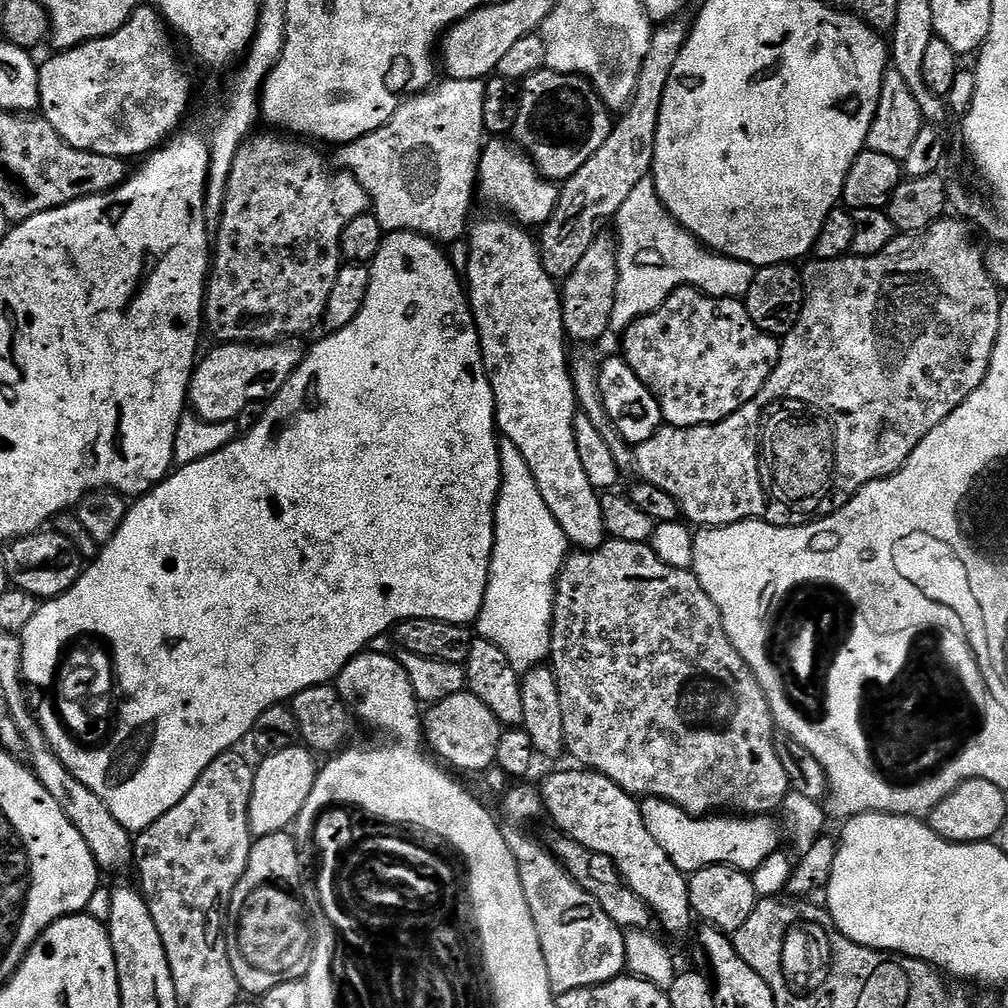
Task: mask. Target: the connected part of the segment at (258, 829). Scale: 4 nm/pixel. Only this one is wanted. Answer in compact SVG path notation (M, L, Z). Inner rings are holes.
M297 746L267 753L261 764L255 765L254 794L250 794L250 830L253 837L283 832L295 821L296 815L306 806L310 790L318 771L317 757L307 747Z

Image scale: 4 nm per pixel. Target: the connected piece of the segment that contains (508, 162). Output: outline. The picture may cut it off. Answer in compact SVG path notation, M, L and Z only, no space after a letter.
M492 138L480 150L478 196L521 226L543 226L558 206L560 188L553 181L547 180L536 169L536 163L511 139Z

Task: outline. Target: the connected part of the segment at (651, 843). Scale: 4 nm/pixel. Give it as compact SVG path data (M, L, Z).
M585 768L573 769L554 772L543 782L542 786L540 785L541 800L544 803L545 813L552 818L551 823L575 841L581 842L582 846L586 846L588 850L594 850L595 853L604 854L610 858L631 889L648 904L657 916L659 924L661 922L672 934L684 933L691 926L692 920L694 921L687 875L677 868L666 850L648 832L639 801L600 772Z

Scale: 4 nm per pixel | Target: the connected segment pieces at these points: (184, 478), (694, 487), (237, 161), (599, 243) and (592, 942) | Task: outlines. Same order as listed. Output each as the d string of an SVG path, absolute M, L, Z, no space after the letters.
M418 232L387 233L378 254L372 260L370 271L372 277L366 294L366 302L362 306L362 310L358 310L358 318L354 318L354 322L342 330L328 332L325 340L320 340L313 346L312 353L309 356L307 353L303 357L300 367L282 386L280 393L267 401L262 418L256 423L254 430L230 441L222 450L218 450L198 462L190 462L177 467L164 481L139 497L129 507L126 518L122 522L122 530L118 530L118 534L114 534L111 542L99 549L99 556L81 571L73 588L66 590L60 596L55 596L53 600L43 601L38 614L34 614L34 618L30 618L30 626L26 626L26 630L22 633L23 679L31 687L33 684L36 688L48 688L49 701L42 701L40 708L38 704L40 729L43 730L48 745L58 754L58 758L64 763L66 770L70 770L70 774L74 774L74 778L78 778L78 782L82 782L82 786L94 790L94 794L98 794L98 798L102 798L102 802L106 802L106 806L110 806L110 814L114 814L114 818L118 818L118 822L122 822L122 826L128 832L133 834L144 832L151 824L158 822L158 818L162 818L162 814L166 814L166 810L174 810L174 806L178 806L178 802L182 802L182 798L186 798L186 794L190 794L194 782L198 782L198 778L202 778L206 766L210 766L210 762L214 762L214 758L218 758L224 752L235 749L236 743L243 736L245 739L251 733L254 722L258 722L258 718L262 718L262 714L266 710L270 710L270 706L291 701L293 696L297 696L310 686L332 684L339 677L340 671L355 656L359 656L361 652L365 651L371 640L378 639L383 632L391 633L403 620L413 620L414 618L444 620L448 624L468 626L480 617L488 585L488 571L492 561L492 543L496 533L496 499L500 493L500 440L496 426L496 399L482 358L480 335L474 322L472 306L468 302L468 294L462 283L461 273L457 272L454 265L448 260L445 249L437 241L421 236Z
M948 219L935 220L924 232L897 235L886 250L873 256L849 254L837 260L809 259L802 268L802 314L794 330L782 337L780 357L766 386L762 386L760 393L746 402L746 406L717 424L703 424L697 428L661 426L649 440L635 445L634 468L640 471L639 479L645 484L653 484L658 490L666 490L666 494L678 502L683 519L692 526L721 528L743 520L765 520L767 524L779 528L795 528L797 524L811 524L821 516L831 516L838 507L838 500L832 497L835 492L841 492L844 498L851 498L870 482L892 476L903 464L907 464L918 442L922 442L922 438L926 438L926 434L930 434L938 422L958 410L958 406L962 406L962 402L966 402L966 398L978 390L988 373L998 338L1001 289L990 278L984 265L984 252L972 241L971 230L960 220Z
M284 134L272 135L276 136L253 135L235 149L232 158L230 174L228 175L228 189L224 191L224 212L220 215L220 227L214 232L214 255L210 260L210 275L206 285L204 302L204 318L207 327L212 327L213 334L220 342L274 344L285 338L300 338L296 336L310 331L315 324L319 325L324 318L326 302L330 298L330 289L334 286L334 278L338 278L338 270L342 267L340 254L342 230L346 230L347 224L354 222L354 218L358 218L370 208L366 190L352 176L351 172L343 170L331 172L327 162L311 148L313 145L303 139L289 138Z
M598 234L590 242L590 250L582 257L582 262L574 266L568 279L563 281L560 301L564 330L569 341L585 340L592 344L604 335L609 335L614 314L614 298L618 290L618 262L616 261L616 241L611 235Z
M507 829L504 832L506 846L510 846L510 854L514 854L514 862L518 866L518 874L522 878L522 890L526 894L526 902L530 906L530 914L534 918L534 926L538 930L538 942L542 946L542 958L546 962L546 970L550 978L553 993L559 994L570 990L593 988L599 984L610 982L626 972L626 942L622 929L610 922L606 910L570 878L567 870L552 857L539 839L527 836L518 829Z

